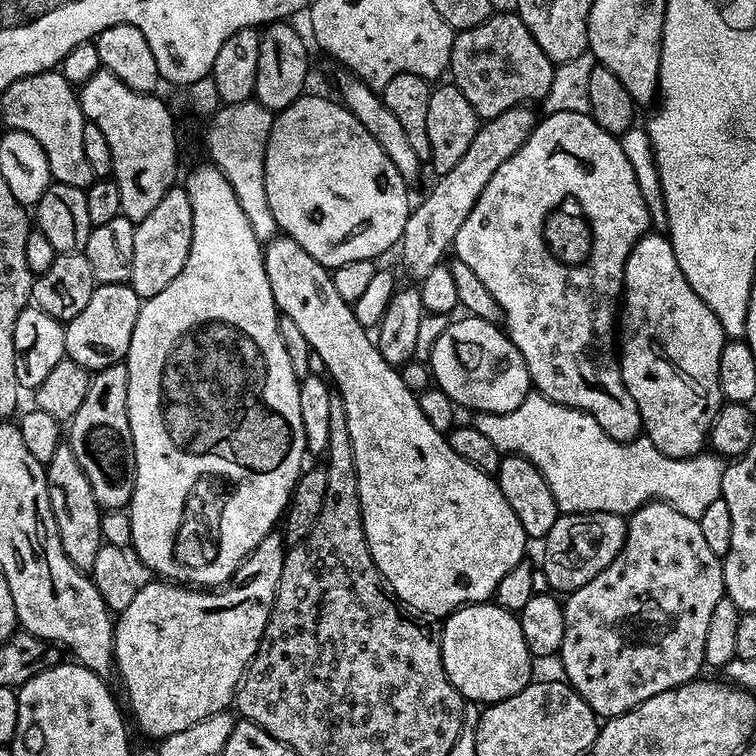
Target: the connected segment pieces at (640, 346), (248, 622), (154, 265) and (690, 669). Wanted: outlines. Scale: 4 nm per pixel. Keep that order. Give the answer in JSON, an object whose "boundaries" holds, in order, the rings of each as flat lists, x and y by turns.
{"boundaries":[[[649,231,630,250,624,267,622,307,618,312,618,355,620,373,634,406,638,406,640,423,647,443,658,446,670,458,699,456,708,444,708,431,720,412,722,397,718,362,726,337,714,310,694,294,694,286,686,282,678,258,674,258,672,241,667,235]],[[273,530,266,538,262,538,262,542,258,542,258,546,249,556,244,559,240,565,238,566,238,570,235,574,232,575,231,580,228,581,227,584,223,586,217,586,211,590,205,590,203,588,197,588,195,586,185,586,182,584,177,584,175,582,165,582,160,578,152,578,152,581,149,584,141,583,139,587,136,589,136,593,134,594,134,598,130,601,130,606,127,606,124,610,122,610,115,617,114,620,114,631,112,634,112,641,114,642,114,650,112,651,112,659,114,661,114,672,115,675,120,675,120,680,124,683,124,692,128,695,128,708,127,711,130,713,132,711,132,716,136,719,136,724,141,728,142,731,145,732,148,736,156,736,155,738,163,738,168,735,176,734,179,731,187,730,190,726,194,726,195,723,202,722,206,718,210,718,211,715,218,714,219,712,225,711,235,701,236,699,236,689,240,686,240,679,244,677,244,672,248,669,248,663,254,658,254,654,258,650,258,646,260,645,260,639,262,638,262,634,266,630,266,622,270,618,270,614,272,613,272,607,274,606,274,602,276,601,276,591,278,590,278,582,280,581,280,575,282,574,282,566,284,565,284,554,286,551,286,545,284,543,283,535,279,531]],[[174,186,166,190,162,202,158,202,158,206,154,206,146,218,135,221,135,226,134,266,130,269,128,283,143,302,166,290,166,286,170,286,170,282,182,274,182,266,186,266,190,238,194,234,194,210,190,210,187,187]],[[649,500,631,513,627,522,626,542,618,558,598,578,590,578,586,586,567,593,563,601,564,629,558,653,558,661,564,667,562,676,600,718,626,714,646,698,654,698,654,694,697,679,700,668,705,667,710,613,726,596,721,557,710,550,699,520,678,514,674,506,660,500]]]}

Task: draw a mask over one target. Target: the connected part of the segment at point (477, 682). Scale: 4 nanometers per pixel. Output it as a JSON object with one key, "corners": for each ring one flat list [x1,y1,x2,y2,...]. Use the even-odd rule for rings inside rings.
{"corners":[[495,602,466,604,463,608,446,617,442,624,442,666,450,678,452,685,460,691,465,701,475,702,481,706,497,704,514,694,521,692,534,679,532,663,534,657,526,646,526,638,522,638,522,626,517,613,500,608]]}

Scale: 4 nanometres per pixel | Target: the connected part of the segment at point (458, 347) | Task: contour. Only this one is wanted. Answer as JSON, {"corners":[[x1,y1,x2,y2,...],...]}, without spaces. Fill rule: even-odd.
{"corners":[[462,316,461,320,453,319,448,328,442,330,442,338,432,347,430,367,435,387,443,390,461,409,473,408,476,414,514,410,530,395,522,354,518,354,507,331,480,317]]}

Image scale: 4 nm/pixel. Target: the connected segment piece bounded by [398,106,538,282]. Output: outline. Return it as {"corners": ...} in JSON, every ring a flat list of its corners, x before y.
{"corners":[[528,106,511,108,498,114,498,118,483,121,474,134,474,142,470,142,466,154,462,154,454,170,439,177,435,181,437,184,425,194,424,201,409,211,404,233,400,236,398,253,405,270,413,276,413,281,424,280,430,270,445,263,450,249,455,245,458,230,462,230,462,222,466,222,470,210,474,210,474,202,478,202,482,190,486,190,486,182,494,178,494,170,498,170,506,158,513,156,526,143,536,127,538,116,532,110]]}

